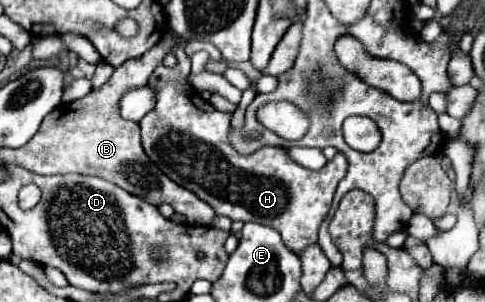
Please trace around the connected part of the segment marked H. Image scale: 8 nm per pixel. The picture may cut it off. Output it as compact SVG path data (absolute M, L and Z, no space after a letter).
M172 33L172 37L176 39L178 45L170 53L178 59L178 65L172 69L156 67L150 81L160 81L158 83L158 103L140 121L142 147L144 147L146 155L150 157L150 161L156 163L160 167L160 171L164 175L168 175L174 183L182 185L184 189L196 193L202 201L206 201L216 211L216 215L230 217L232 221L244 221L244 223L254 221L260 225L268 225L282 235L284 245L288 245L288 249L292 249L292 251L302 251L306 247L316 245L320 223L326 219L330 205L332 205L334 191L344 177L344 169L346 169L344 155L338 153L322 169L312 171L312 169L304 169L302 165L290 161L286 151L278 149L278 147L262 147L250 155L238 153L230 143L232 113L222 113L222 111L214 109L206 99L196 101L198 93L194 93L194 101L192 101L192 87L188 87L188 83L186 83L186 75L190 73L190 59L184 53L186 41L178 39L174 33Z

